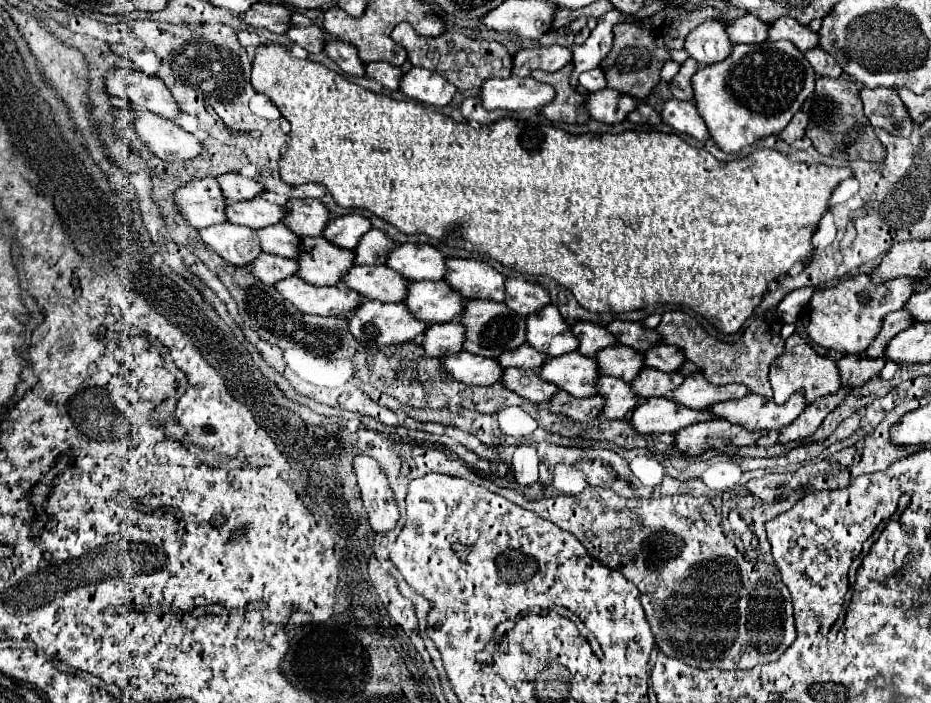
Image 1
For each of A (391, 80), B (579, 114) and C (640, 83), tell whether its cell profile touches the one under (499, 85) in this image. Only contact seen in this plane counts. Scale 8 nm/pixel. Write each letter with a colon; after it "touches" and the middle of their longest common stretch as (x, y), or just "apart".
A: apart
B: touches (551, 85)
C: apart

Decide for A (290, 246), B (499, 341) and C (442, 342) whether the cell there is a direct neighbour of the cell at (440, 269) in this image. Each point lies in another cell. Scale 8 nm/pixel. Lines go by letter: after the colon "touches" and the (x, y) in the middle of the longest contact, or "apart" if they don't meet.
A: apart
B: apart
C: apart

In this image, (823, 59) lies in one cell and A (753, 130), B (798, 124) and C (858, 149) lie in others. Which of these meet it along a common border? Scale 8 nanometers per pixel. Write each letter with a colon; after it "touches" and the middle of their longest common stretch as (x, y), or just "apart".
A: touches (810, 63)
B: apart
C: touches (830, 76)

